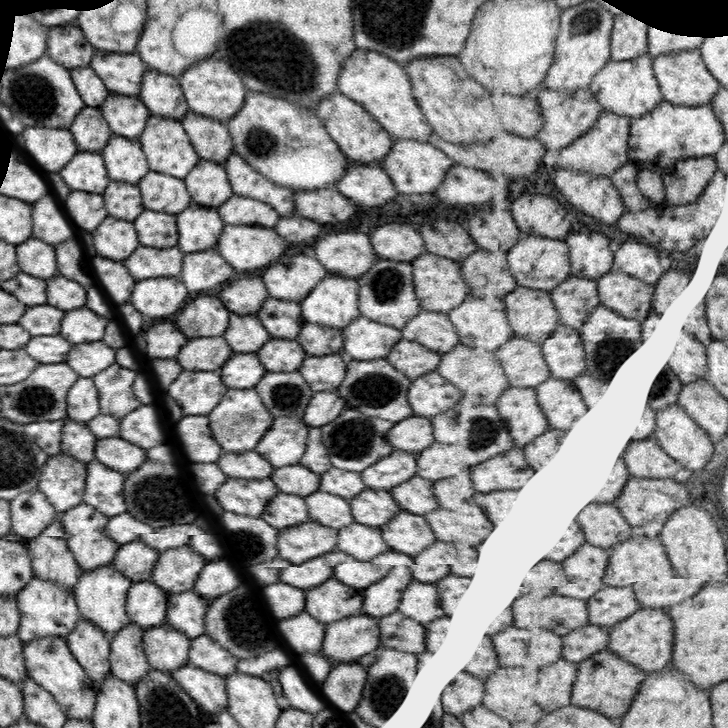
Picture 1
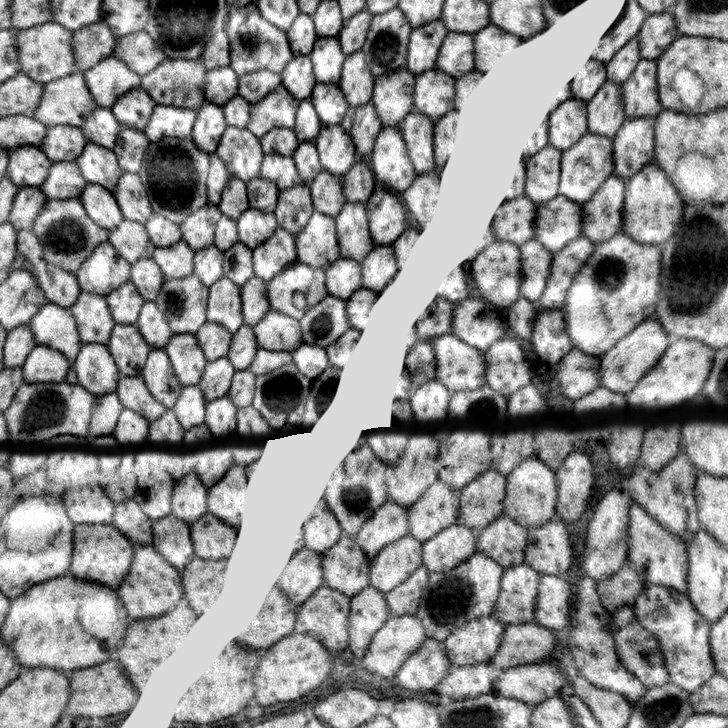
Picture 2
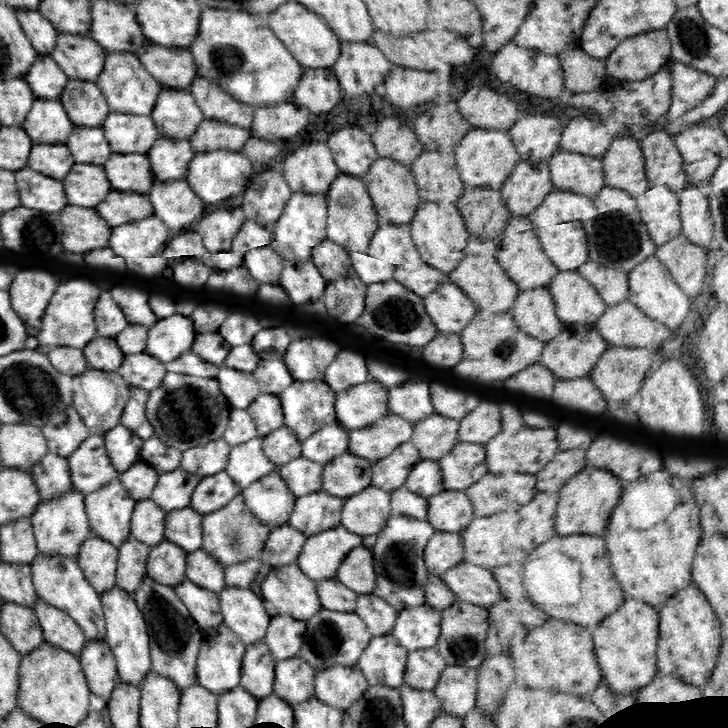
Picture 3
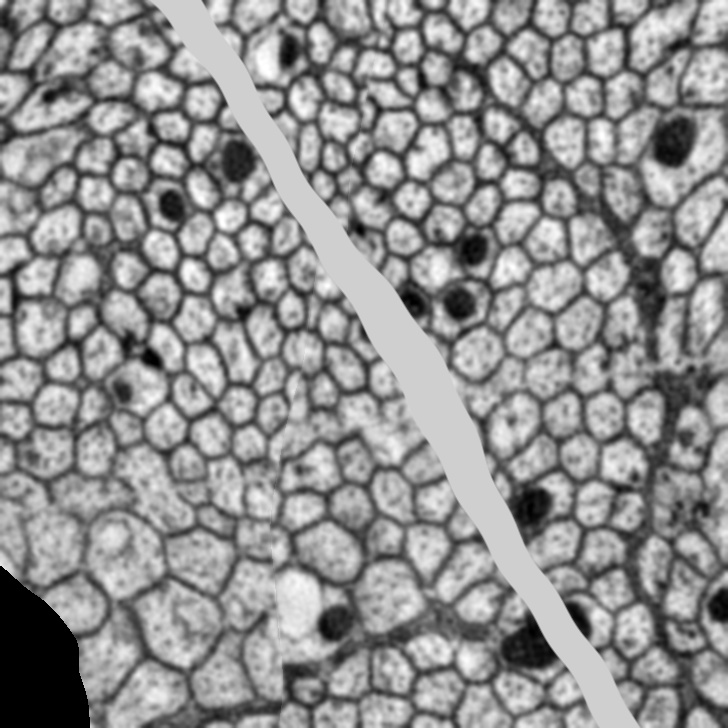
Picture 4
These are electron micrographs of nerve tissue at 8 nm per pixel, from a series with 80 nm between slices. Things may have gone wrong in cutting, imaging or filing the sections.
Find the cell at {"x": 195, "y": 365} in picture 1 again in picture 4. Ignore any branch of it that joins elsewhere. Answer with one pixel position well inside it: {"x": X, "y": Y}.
{"x": 463, "y": 128}

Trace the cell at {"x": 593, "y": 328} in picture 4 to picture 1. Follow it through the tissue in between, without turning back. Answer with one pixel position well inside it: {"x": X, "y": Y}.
{"x": 437, "y": 279}

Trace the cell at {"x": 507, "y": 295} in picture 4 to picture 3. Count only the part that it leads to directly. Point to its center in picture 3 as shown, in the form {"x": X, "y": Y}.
{"x": 421, "y": 280}

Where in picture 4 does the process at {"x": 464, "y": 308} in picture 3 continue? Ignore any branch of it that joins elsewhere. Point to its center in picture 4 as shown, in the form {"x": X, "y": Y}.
{"x": 475, "y": 354}

